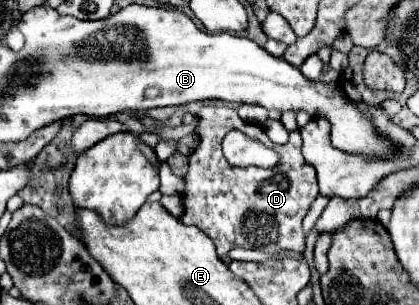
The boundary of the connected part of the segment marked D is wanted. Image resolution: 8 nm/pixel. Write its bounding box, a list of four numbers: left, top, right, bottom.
[182,105,318,257]

